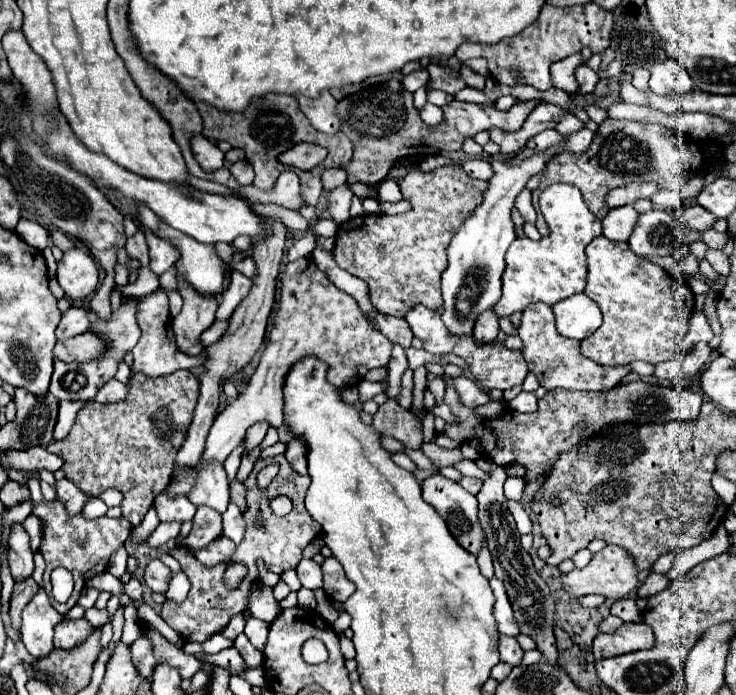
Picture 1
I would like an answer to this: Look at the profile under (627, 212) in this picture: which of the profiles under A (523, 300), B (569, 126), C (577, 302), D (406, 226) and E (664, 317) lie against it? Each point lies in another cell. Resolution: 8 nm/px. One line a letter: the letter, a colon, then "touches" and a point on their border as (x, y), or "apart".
A: touches (602, 227)
B: apart
C: apart
D: apart
E: touches (613, 240)

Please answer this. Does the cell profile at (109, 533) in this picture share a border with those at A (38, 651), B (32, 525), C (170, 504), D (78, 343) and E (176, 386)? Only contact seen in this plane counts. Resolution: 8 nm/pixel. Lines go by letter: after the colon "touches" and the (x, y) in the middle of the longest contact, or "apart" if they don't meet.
A: touches (52, 605)
B: touches (40, 528)
C: apart
D: apart
E: touches (127, 520)

